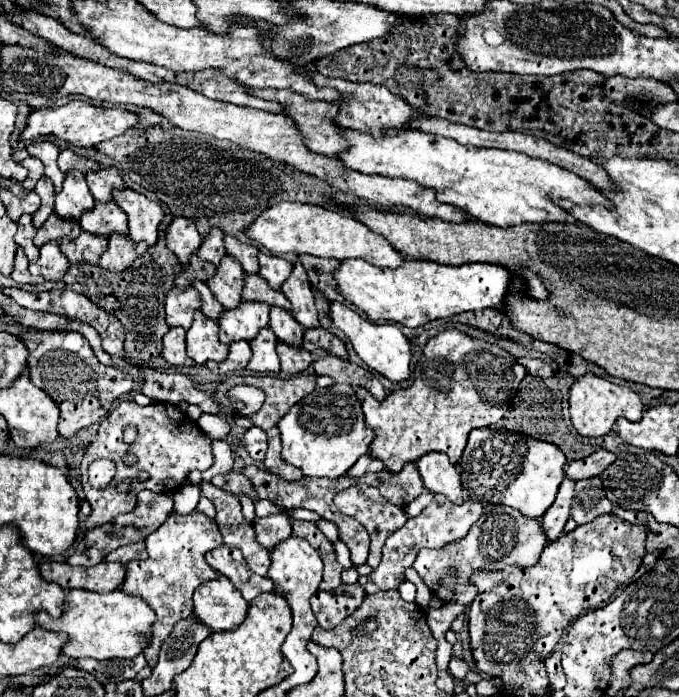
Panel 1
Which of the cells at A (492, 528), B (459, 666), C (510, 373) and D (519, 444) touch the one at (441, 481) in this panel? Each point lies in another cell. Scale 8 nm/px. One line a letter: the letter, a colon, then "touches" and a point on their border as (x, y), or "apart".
A: apart
B: apart
C: touches (438, 451)
D: touches (461, 481)

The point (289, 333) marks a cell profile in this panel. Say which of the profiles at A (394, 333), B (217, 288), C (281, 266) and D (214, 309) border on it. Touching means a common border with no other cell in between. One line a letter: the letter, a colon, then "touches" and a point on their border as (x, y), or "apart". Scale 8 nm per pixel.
A: apart
B: apart
C: apart
D: apart

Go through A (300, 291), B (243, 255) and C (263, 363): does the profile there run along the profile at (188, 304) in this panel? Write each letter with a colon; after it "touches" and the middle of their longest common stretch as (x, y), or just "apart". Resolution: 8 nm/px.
A: apart
B: apart
C: apart

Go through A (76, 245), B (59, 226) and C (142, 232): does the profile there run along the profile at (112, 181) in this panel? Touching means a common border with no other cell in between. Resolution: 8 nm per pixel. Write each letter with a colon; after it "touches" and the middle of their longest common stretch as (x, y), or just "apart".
A: apart
B: apart
C: touches (113, 190)

